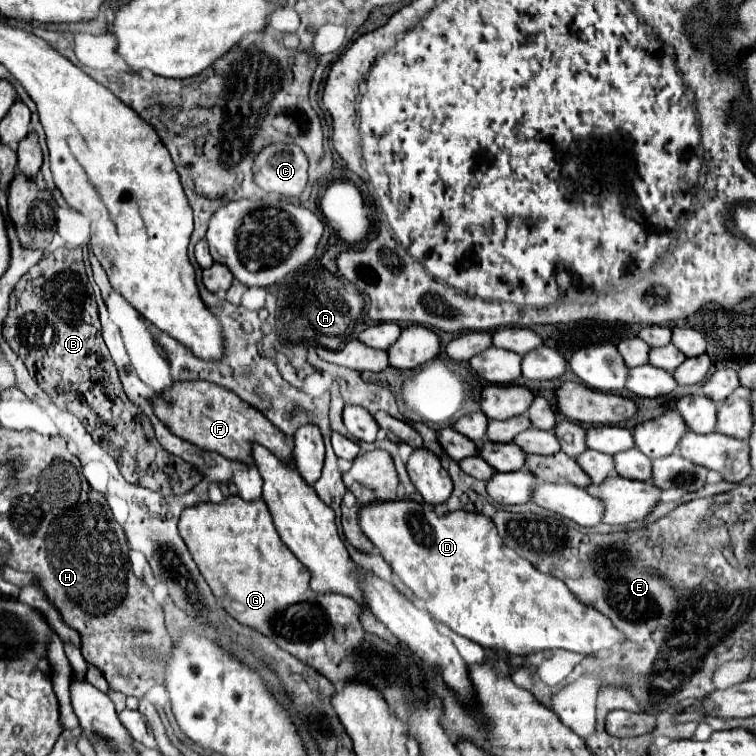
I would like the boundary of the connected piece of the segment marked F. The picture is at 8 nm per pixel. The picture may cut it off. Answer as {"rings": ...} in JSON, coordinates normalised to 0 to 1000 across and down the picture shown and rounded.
{"rings":[[[234,504],[224,517],[202,528],[205,546],[221,565],[239,581],[250,581],[255,589],[276,597],[287,597],[295,604],[335,615],[332,591],[335,586],[343,586],[353,591],[361,602],[366,599],[372,610],[390,612],[388,594],[382,586],[382,578],[372,575],[351,549],[345,549],[337,538],[319,530],[306,517],[274,507],[274,504]]]}

